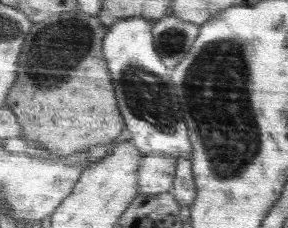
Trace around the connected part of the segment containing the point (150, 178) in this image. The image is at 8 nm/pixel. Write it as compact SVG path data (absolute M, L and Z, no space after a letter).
M148 154L143 156L139 169L139 193L155 196L159 193L171 192L177 159L167 154Z

